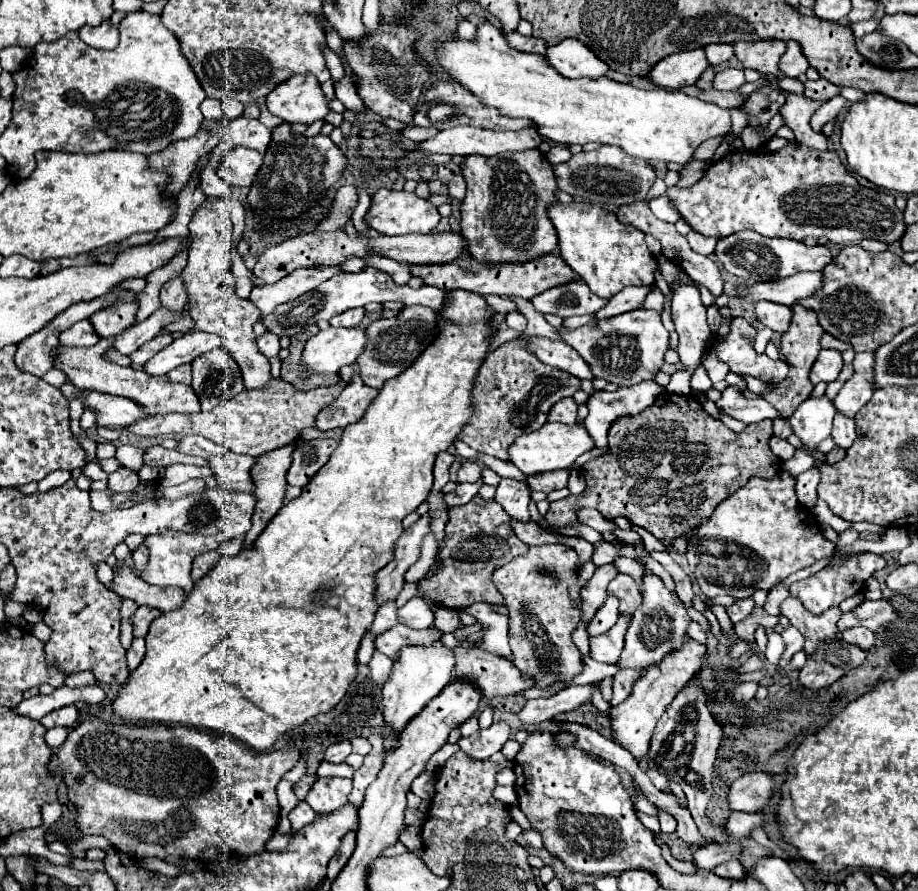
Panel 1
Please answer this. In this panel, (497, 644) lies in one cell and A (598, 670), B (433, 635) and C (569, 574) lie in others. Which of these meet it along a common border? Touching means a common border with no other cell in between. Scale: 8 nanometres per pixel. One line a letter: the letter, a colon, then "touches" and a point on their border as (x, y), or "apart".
A: apart
B: apart
C: touches (508, 639)

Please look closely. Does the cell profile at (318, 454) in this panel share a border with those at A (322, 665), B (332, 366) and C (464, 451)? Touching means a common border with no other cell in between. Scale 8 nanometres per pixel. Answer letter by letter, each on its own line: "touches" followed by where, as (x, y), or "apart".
A: touches (322, 466)
B: apart
C: apart

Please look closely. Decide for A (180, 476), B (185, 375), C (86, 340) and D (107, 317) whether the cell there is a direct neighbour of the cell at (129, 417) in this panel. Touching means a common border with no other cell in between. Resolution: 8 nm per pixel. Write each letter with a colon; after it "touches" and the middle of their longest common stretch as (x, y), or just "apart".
A: apart
B: apart
C: apart
D: apart

